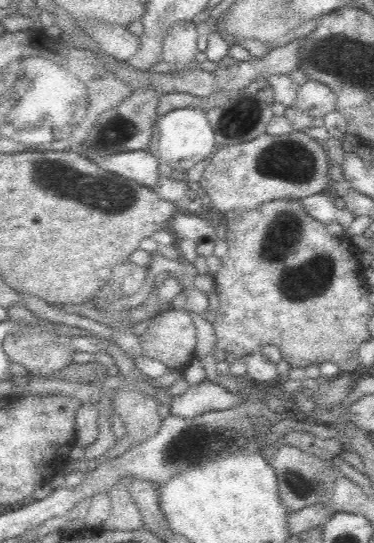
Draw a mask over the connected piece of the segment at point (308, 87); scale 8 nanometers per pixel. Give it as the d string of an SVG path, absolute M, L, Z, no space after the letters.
M309 79L297 92L295 107L307 112L313 119L323 118L336 110L336 95L321 82Z

